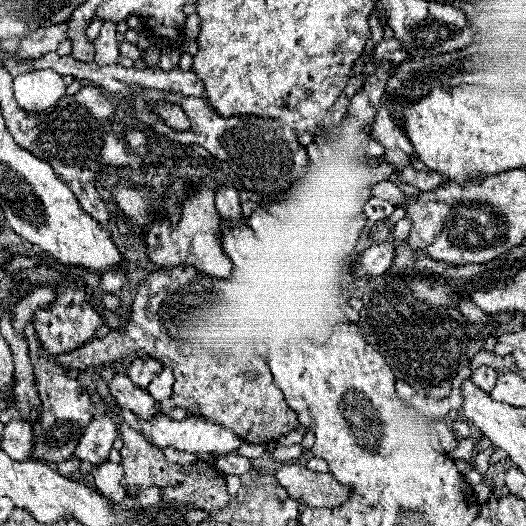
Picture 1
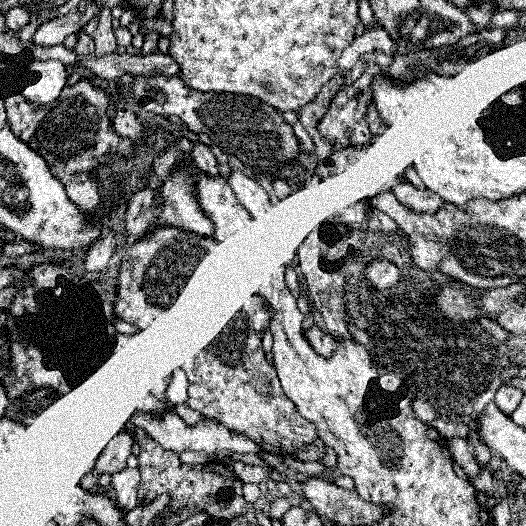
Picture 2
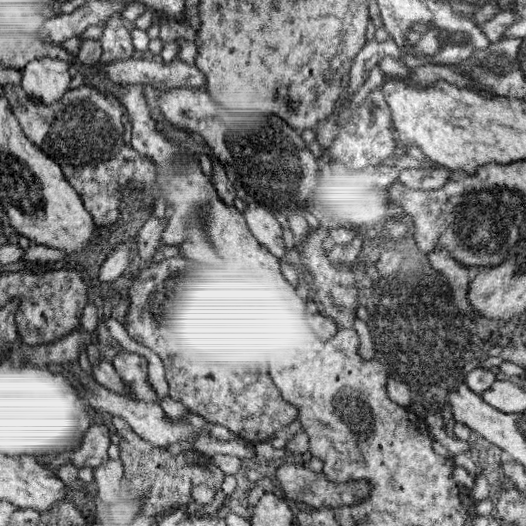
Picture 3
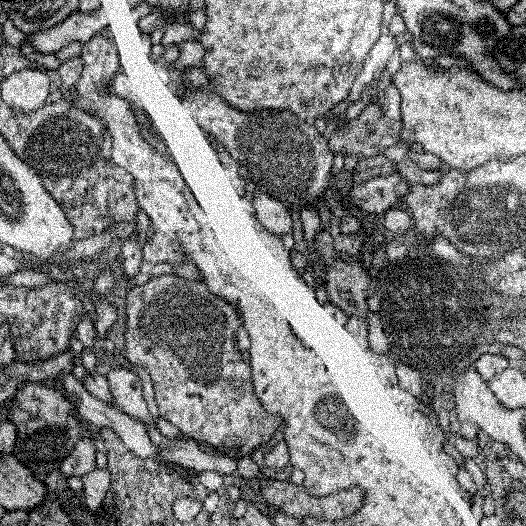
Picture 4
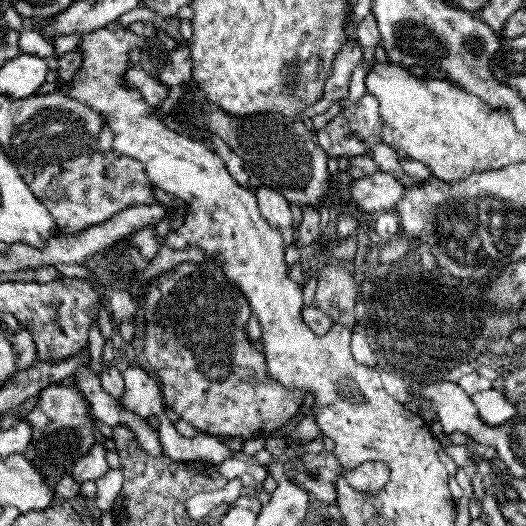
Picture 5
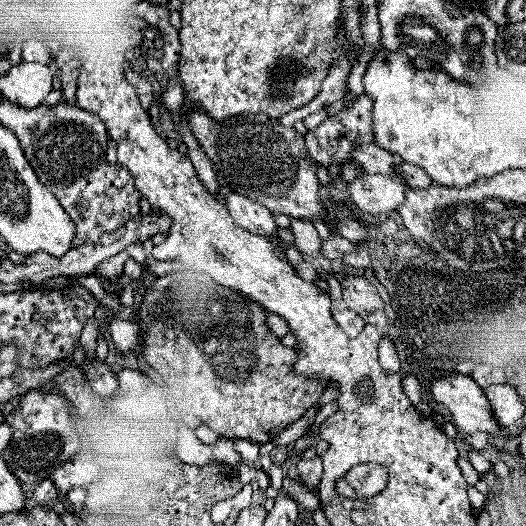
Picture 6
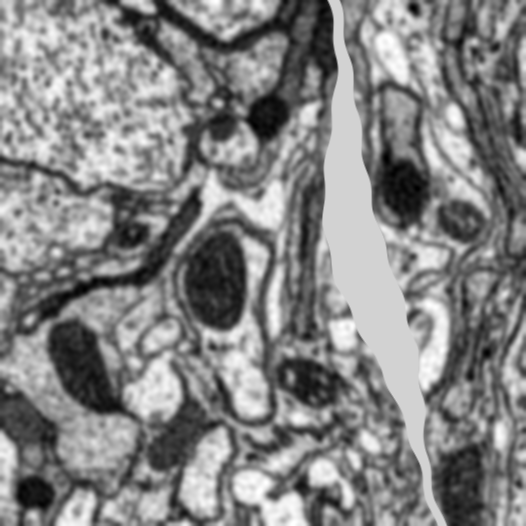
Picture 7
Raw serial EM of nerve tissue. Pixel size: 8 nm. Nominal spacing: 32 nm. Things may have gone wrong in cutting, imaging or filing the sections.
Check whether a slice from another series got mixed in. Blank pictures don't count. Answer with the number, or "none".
7

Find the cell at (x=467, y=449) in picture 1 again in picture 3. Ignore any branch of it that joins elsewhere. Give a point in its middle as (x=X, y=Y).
(x=464, y=460)

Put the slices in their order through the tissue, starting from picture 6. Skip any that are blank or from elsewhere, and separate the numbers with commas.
6, 5, 4, 3, 2, 1

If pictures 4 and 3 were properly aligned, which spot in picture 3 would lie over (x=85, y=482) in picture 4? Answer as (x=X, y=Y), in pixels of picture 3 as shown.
(x=97, y=475)

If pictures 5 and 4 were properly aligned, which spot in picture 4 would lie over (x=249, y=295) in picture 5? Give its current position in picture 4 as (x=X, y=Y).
(x=234, y=307)

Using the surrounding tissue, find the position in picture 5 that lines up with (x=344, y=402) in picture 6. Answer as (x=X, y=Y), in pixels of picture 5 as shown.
(x=333, y=400)

